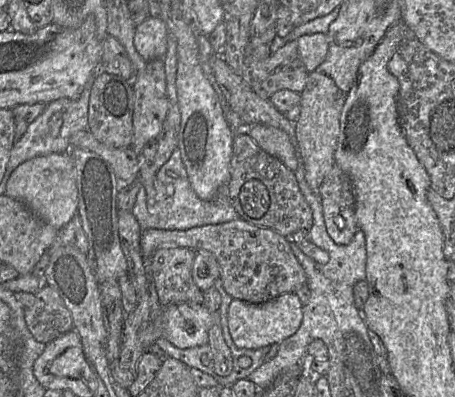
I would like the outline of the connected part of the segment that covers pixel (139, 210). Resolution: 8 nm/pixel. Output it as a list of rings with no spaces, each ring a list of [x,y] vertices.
[[[177,148],[169,160],[155,174],[156,204],[149,210],[147,192],[142,186],[136,196],[131,210],[139,222],[142,231],[146,229],[188,230],[194,227],[221,224],[240,219],[229,198],[228,184],[224,185],[212,200],[203,200],[197,196],[191,187],[181,152]]]

